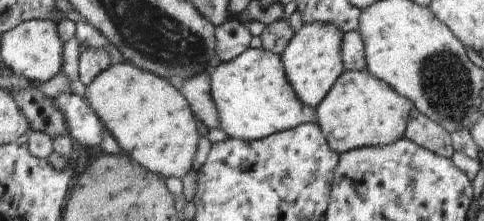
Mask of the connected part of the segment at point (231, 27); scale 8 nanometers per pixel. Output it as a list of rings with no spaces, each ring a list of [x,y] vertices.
[[[229,17],[217,26],[217,57],[222,62],[238,59],[250,48],[252,34],[237,18]]]

